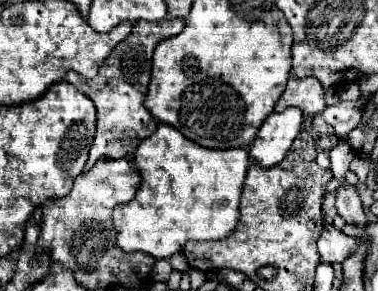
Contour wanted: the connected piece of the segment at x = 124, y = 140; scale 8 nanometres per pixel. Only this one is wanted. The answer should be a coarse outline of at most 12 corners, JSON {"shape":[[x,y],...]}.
{"shape":[[138,20],[96,78],[66,80],[98,110],[84,170],[136,150],[158,122],[142,104],[152,52],[184,20]]}

